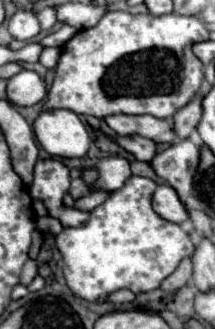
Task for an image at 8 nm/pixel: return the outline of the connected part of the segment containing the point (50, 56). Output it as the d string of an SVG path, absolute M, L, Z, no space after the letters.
M53 47L43 49L43 53L41 53L41 57L39 57L39 63L45 65L47 69L51 69L51 67L57 65L57 61L59 61L59 53L61 53L61 49L53 49Z

